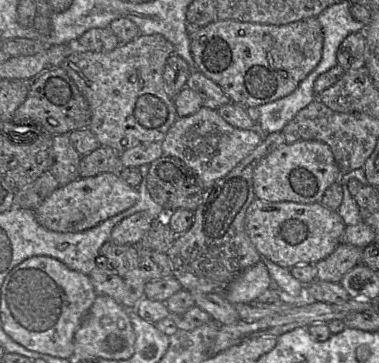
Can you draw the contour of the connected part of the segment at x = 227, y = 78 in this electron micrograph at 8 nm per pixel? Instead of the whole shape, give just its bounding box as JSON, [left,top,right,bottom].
[190,17,324,108]

